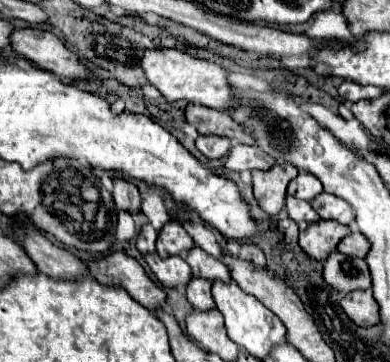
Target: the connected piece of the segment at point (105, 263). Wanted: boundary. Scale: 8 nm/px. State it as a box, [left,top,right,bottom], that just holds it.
[89,252,165,310]

